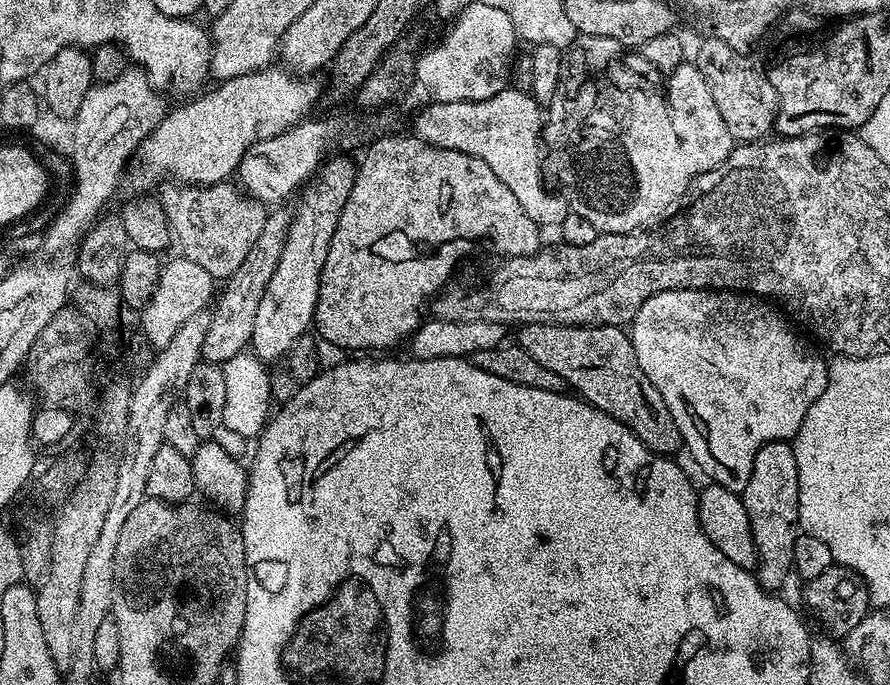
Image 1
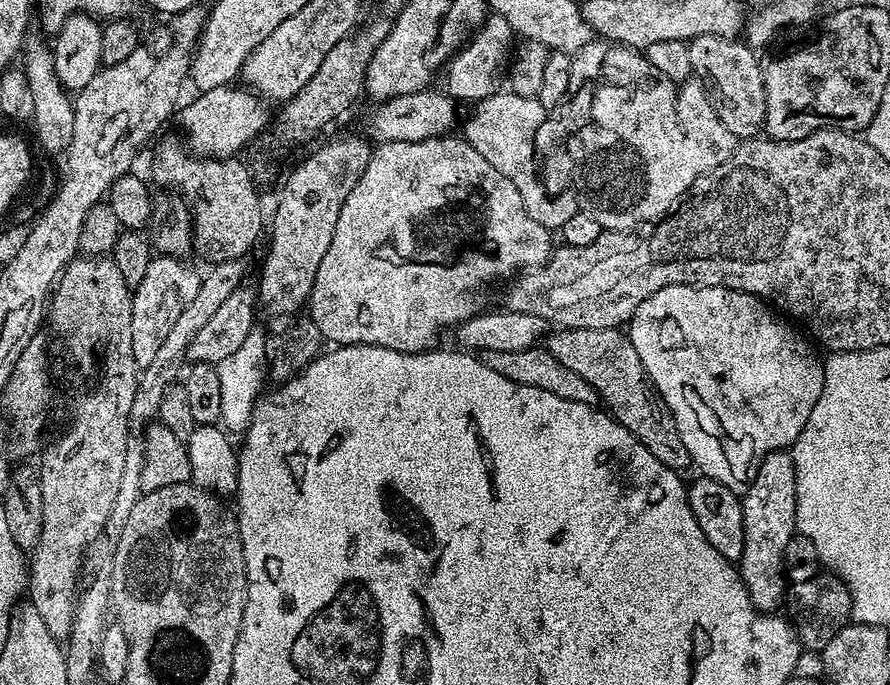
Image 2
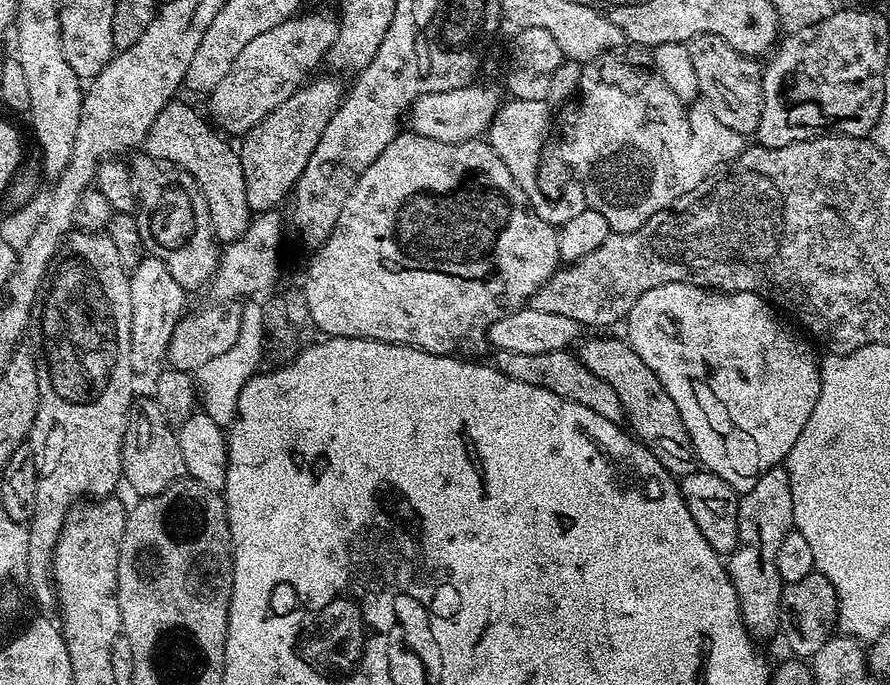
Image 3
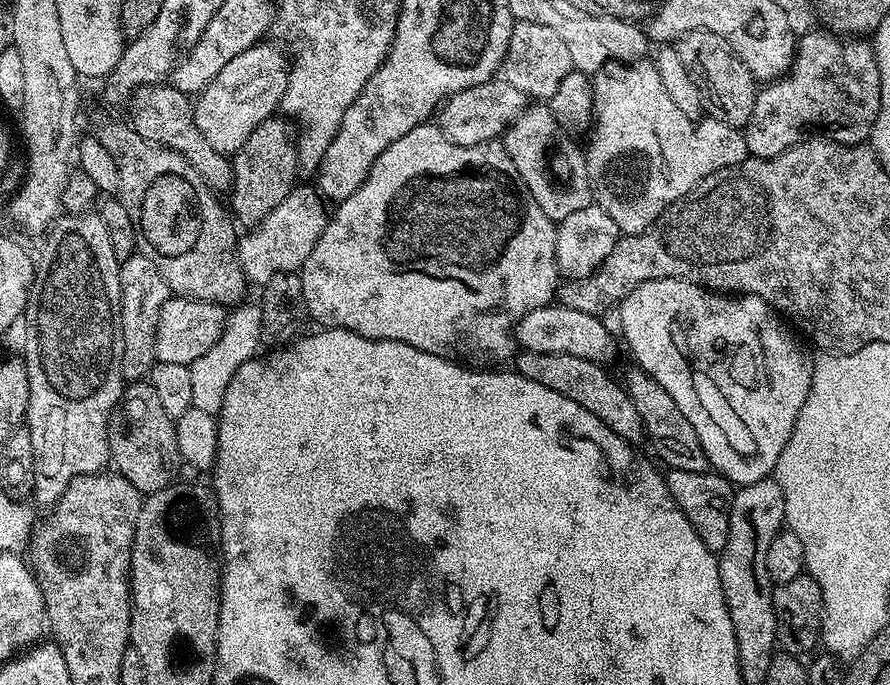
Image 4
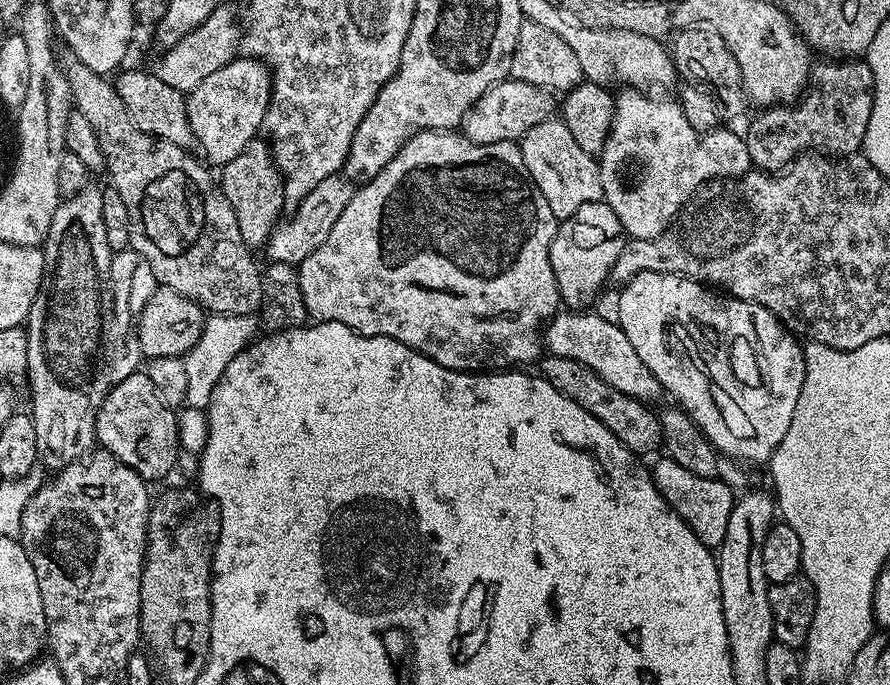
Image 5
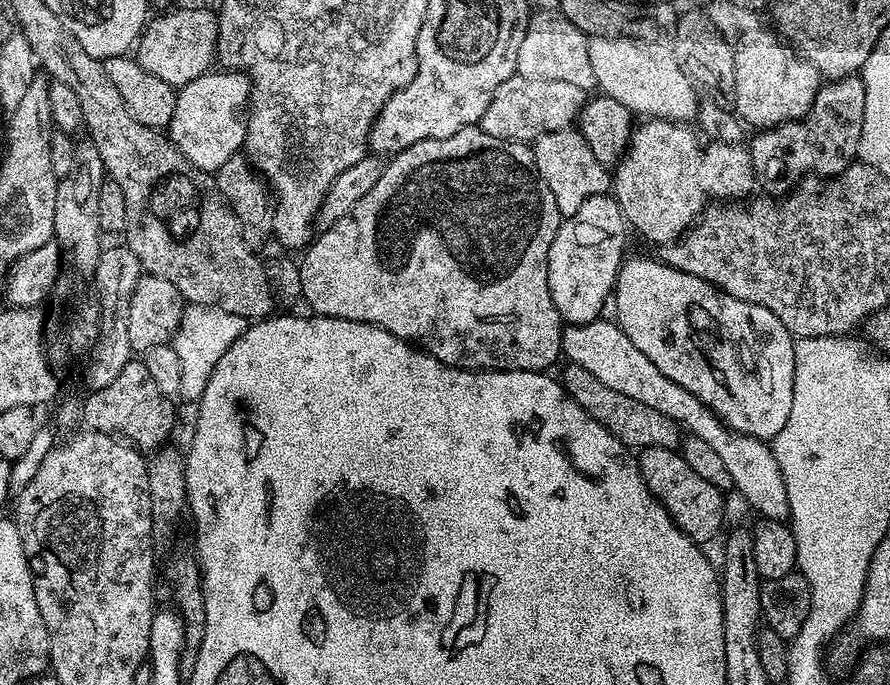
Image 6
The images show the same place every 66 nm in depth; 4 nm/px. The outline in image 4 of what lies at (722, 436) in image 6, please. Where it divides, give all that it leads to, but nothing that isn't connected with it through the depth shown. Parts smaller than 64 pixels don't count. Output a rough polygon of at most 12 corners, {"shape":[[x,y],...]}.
{"shape":[[553,302],[516,325],[525,352],[616,356],[605,321]]}

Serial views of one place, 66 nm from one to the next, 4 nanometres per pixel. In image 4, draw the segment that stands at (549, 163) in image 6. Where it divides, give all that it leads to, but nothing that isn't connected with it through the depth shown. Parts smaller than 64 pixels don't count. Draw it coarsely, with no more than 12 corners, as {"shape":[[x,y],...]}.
{"shape":[[525,107],[502,137],[524,187],[554,222],[593,203],[585,153],[568,152],[568,184],[548,169],[558,125]]}

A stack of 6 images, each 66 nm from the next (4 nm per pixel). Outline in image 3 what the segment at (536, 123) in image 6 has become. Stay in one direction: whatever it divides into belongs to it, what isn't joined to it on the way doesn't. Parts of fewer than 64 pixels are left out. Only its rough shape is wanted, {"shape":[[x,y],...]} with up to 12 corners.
{"shape":[[473,82],[422,94],[411,131],[438,142],[483,137],[501,89]]}

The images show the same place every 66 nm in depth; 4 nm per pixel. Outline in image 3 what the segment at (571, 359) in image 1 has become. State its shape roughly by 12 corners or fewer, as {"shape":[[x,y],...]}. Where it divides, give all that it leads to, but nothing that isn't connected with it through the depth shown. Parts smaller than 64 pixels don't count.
{"shape":[[585,339],[581,362],[614,386],[627,427],[669,474],[696,451],[654,370],[627,339]]}

